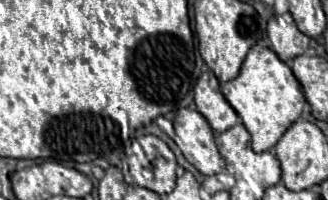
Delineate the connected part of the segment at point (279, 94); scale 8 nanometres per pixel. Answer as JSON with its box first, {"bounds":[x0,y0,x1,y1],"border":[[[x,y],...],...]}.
{"bounds":[221,47,305,151],"border":[[[251,47],[247,53],[239,77],[233,81],[227,81],[221,85],[225,99],[231,103],[231,107],[241,117],[243,125],[251,133],[253,151],[271,151],[281,135],[301,117],[301,111],[305,107],[305,95],[301,89],[301,83],[293,75],[291,67],[283,63],[269,47]]]}

